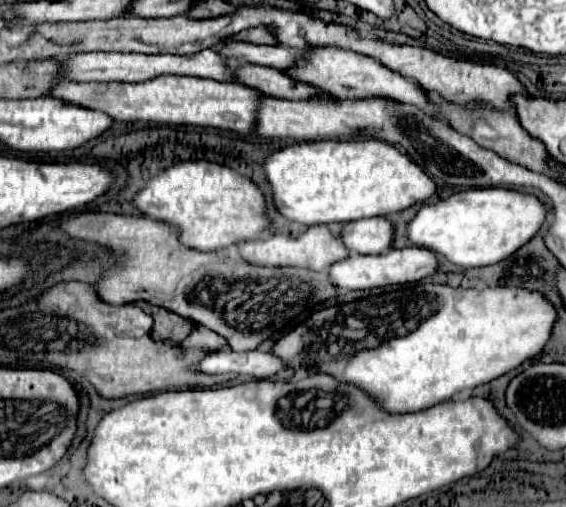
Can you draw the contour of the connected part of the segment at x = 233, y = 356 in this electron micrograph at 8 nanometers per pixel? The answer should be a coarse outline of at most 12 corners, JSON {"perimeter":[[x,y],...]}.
{"perimeter":[[257,349],[219,351],[197,365],[203,373],[269,379],[287,367]]}

